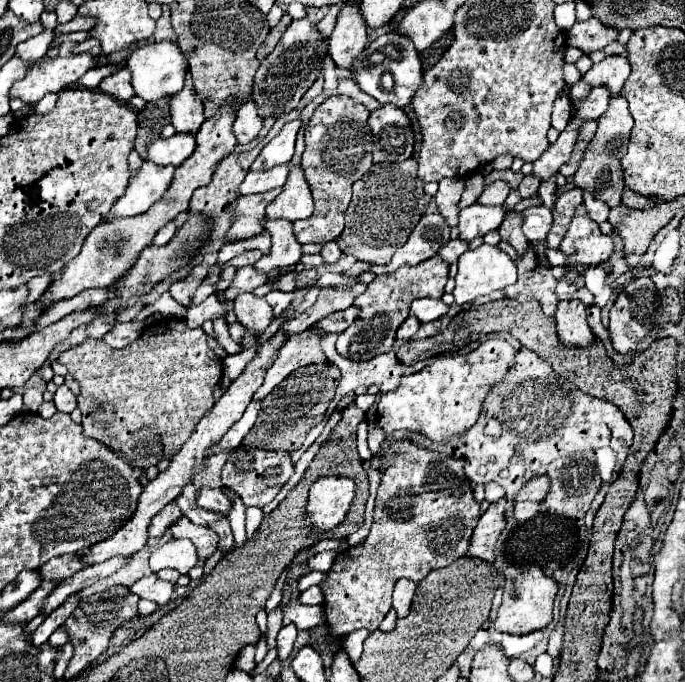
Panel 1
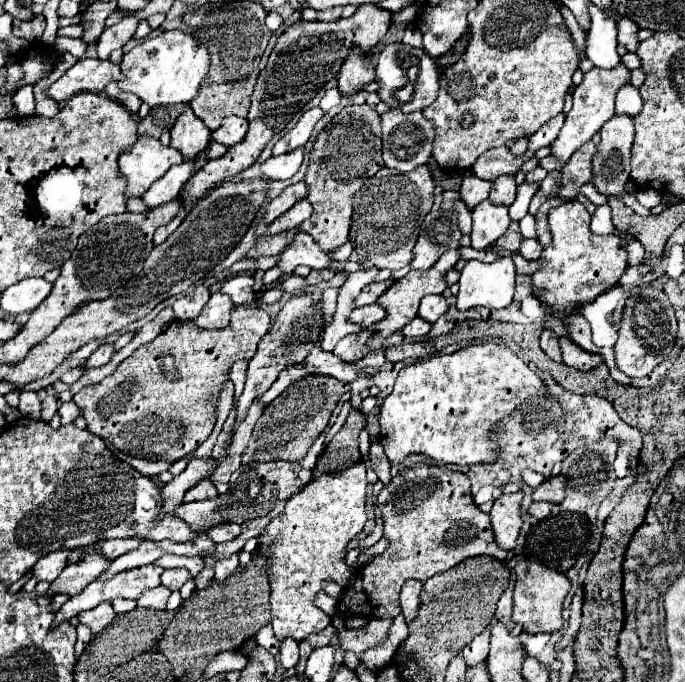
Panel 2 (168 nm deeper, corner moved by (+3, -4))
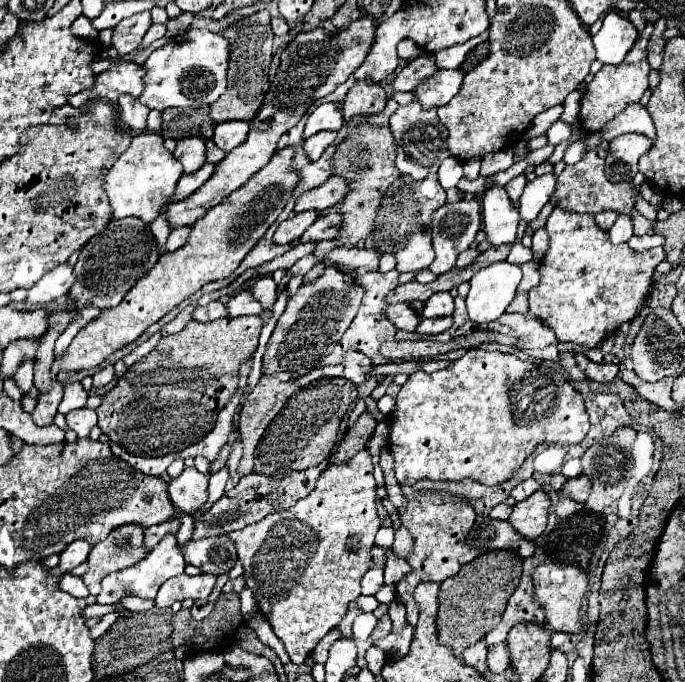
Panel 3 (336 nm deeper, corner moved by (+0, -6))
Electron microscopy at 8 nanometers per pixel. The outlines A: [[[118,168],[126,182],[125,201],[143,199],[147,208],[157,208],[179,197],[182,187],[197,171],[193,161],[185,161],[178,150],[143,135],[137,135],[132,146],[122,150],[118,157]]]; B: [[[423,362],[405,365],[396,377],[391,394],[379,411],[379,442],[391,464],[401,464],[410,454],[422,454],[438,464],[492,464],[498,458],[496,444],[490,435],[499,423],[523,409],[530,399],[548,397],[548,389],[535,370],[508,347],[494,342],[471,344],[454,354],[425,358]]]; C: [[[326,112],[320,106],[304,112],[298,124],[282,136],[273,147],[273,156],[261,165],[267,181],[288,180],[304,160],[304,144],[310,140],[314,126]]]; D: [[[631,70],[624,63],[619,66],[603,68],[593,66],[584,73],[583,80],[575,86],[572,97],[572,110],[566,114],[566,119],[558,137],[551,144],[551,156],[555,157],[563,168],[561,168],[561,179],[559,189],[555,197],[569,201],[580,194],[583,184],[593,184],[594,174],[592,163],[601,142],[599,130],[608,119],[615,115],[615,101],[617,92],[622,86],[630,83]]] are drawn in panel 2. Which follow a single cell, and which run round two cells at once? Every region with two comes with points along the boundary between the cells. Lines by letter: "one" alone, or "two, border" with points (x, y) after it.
A: two, border (184, 161), (172, 165), (147, 189), (142, 196), (143, 198)
B: one
C: two, border (303, 146), (301, 145), (289, 151), (273, 155)
D: two, border (598, 133), (594, 133), (564, 165)

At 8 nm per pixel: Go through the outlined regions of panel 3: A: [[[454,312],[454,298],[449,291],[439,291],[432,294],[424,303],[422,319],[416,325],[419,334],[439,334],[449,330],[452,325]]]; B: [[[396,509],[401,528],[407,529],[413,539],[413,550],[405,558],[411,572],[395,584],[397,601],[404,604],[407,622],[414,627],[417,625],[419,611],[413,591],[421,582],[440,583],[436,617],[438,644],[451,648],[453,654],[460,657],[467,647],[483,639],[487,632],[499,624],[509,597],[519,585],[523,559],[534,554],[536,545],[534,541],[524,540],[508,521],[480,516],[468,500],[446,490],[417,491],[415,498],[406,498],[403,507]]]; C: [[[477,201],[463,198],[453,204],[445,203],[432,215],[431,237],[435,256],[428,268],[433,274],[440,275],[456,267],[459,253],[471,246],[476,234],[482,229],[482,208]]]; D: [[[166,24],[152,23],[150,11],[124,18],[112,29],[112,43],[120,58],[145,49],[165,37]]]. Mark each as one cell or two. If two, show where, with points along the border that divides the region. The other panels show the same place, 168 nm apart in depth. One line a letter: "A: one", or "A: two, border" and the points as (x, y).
A: two, border (451, 317), (444, 315), (442, 317), (422, 318)
B: two, border (522, 559), (510, 549), (491, 549), (475, 557), (456, 573), (440, 583)
C: one
D: two, border (151, 22), (143, 36), (137, 50)

